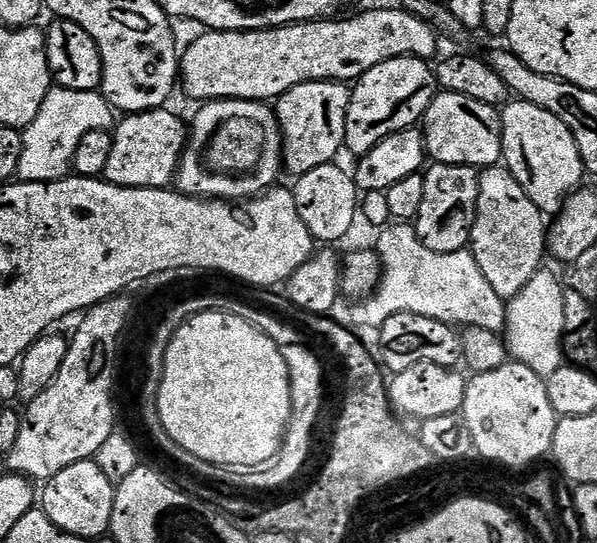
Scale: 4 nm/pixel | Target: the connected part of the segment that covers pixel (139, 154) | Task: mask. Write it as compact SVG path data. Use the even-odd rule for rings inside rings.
M163 107L143 113L132 113L123 116L115 124L112 130L114 134L112 155L108 158L108 167L104 174L105 180L129 189L165 189L175 180L178 164L182 158L182 153L186 149L188 125L185 120L182 122L176 114L169 113L168 110L169 108Z

